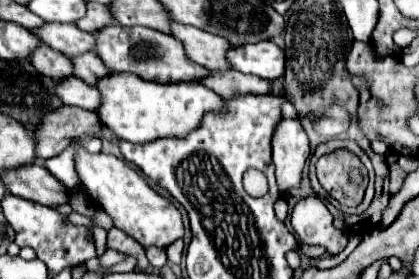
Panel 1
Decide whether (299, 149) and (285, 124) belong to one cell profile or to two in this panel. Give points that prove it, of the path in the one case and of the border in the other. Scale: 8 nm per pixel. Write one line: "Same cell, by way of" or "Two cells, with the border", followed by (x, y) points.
Same cell, by way of (291, 138)

